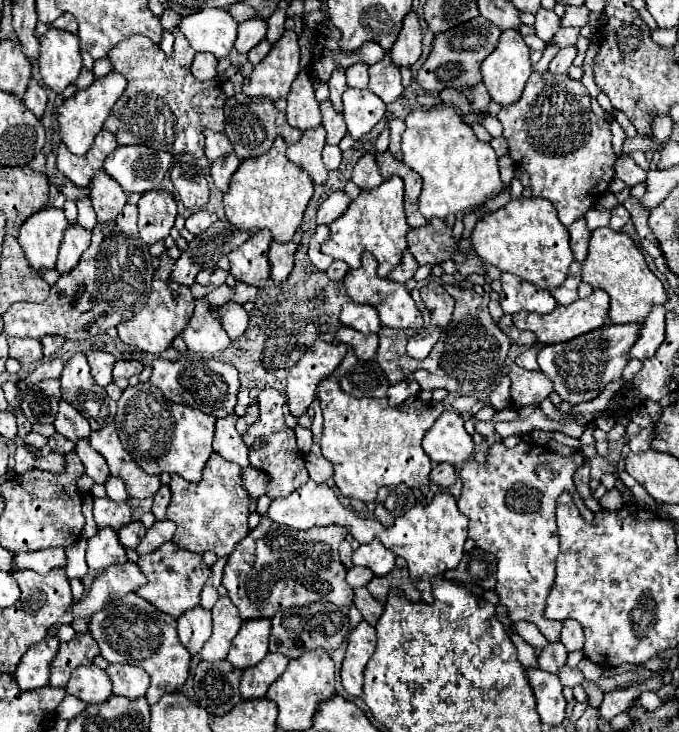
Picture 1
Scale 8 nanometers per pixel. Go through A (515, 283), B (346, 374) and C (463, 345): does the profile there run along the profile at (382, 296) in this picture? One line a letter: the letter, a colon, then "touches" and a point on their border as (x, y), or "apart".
A: apart
B: apart
C: touches (393, 327)

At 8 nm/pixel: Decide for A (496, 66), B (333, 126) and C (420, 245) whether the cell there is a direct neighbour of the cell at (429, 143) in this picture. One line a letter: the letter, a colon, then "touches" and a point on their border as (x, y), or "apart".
A: apart
B: apart
C: touches (436, 217)

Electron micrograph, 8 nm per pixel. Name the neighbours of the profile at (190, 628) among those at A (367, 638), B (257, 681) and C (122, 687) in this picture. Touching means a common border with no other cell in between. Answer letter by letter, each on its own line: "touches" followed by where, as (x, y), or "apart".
A: apart
B: apart
C: apart

